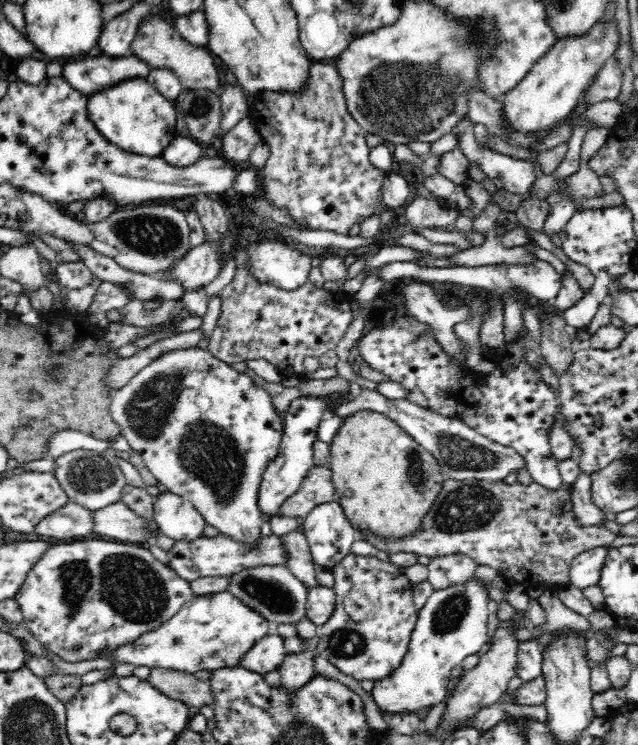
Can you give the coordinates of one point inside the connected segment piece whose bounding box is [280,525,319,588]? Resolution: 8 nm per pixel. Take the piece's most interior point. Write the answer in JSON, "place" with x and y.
{"place":[300,562]}

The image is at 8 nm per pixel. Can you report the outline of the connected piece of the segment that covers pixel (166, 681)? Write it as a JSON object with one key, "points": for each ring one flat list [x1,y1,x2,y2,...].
{"points":[[151,668,147,681,162,694,187,704,193,711,204,705,217,707,209,681,199,680,194,673]]}

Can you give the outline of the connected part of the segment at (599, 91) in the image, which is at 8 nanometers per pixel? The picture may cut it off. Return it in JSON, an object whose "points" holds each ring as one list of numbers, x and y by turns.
{"points":[[610,58,600,68,592,84,585,90,584,102,596,104,603,100,617,100,622,83,622,65,618,63,618,59]]}

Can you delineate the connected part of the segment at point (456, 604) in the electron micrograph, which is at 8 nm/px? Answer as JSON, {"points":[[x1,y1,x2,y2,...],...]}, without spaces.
{"points":[[475,575,465,583,456,583,442,590,435,590,418,612,416,627,410,634,408,652,402,664,384,680,374,682,371,694,376,701,378,711,412,714,424,707,433,708,446,696,446,686,452,676,450,671,454,666,462,664,466,656,476,654,480,647,488,640,488,614,490,614,490,599,488,587,483,580]]}

